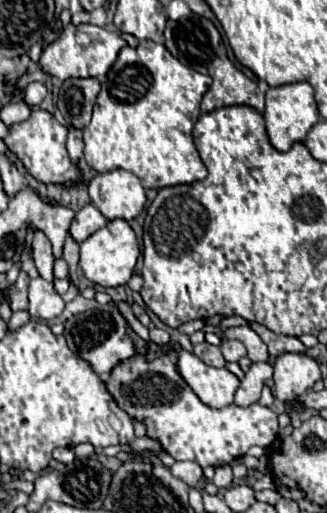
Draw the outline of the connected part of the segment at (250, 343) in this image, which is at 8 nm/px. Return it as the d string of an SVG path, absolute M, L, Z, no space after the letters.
M239 326L239 328L227 328L225 330L225 338L235 338L241 340L247 348L247 356L253 362L267 362L269 360L269 352L265 342L259 338L257 332L253 332L249 326Z

